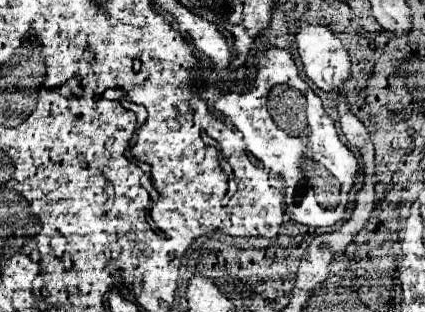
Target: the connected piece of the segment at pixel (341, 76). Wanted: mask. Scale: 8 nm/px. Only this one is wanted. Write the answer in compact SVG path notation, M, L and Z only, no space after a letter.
M300 21L298 27L300 27L300 31L296 35L296 43L298 43L298 53L300 53L300 59L302 59L306 77L322 91L334 91L334 93L344 91L344 85L350 81L350 75L352 75L352 71L350 71L352 61L350 61L346 47L326 27L308 25L306 21Z

